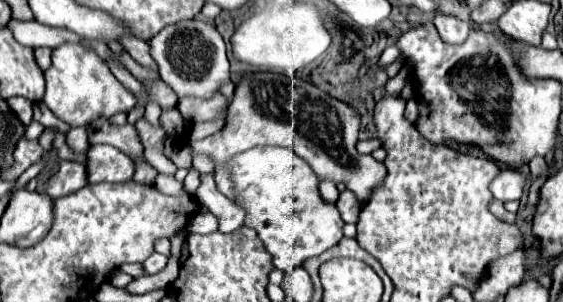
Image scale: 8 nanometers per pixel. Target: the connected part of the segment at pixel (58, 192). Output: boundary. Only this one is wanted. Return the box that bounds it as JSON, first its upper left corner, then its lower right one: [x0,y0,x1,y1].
[47,161,87,197]

